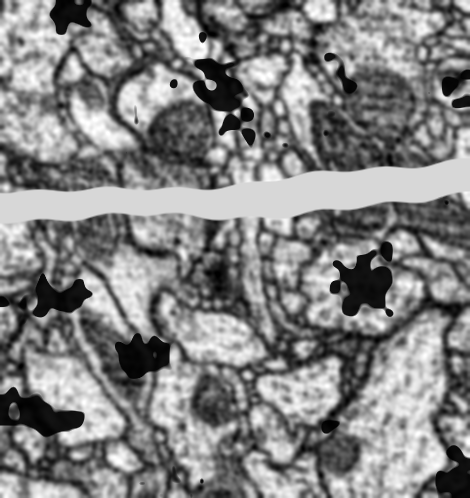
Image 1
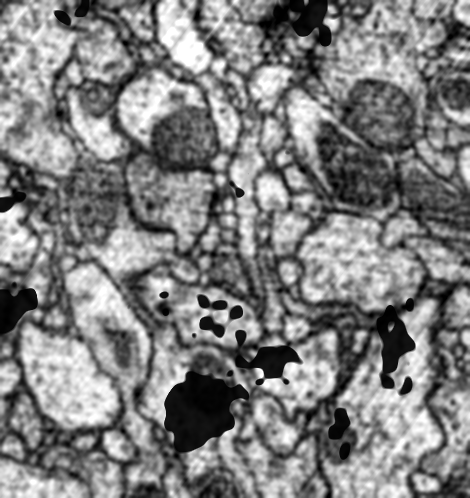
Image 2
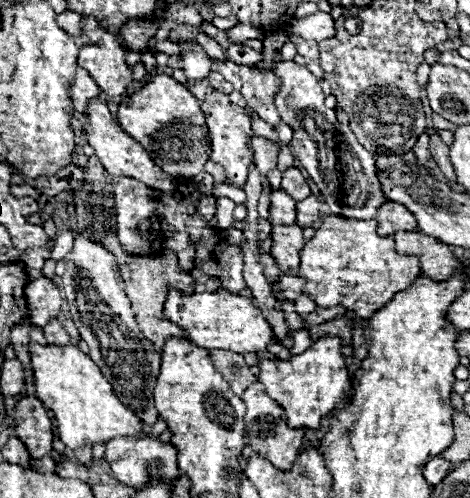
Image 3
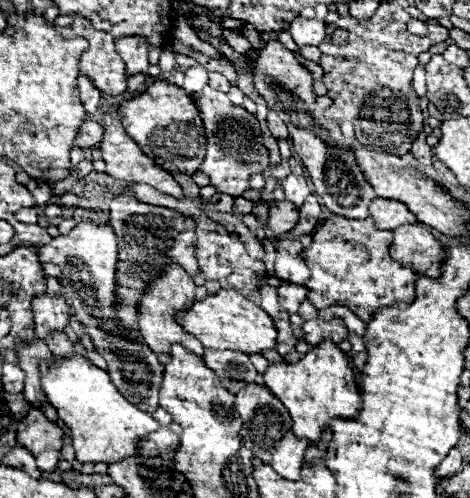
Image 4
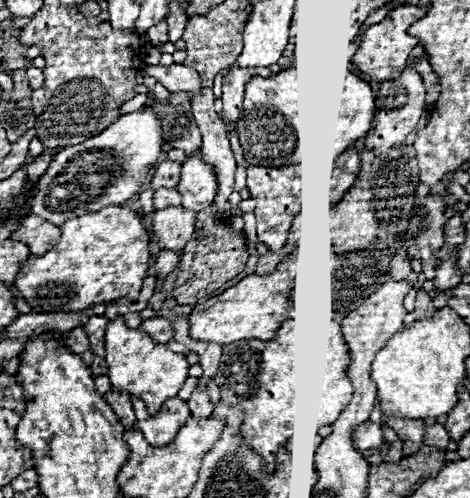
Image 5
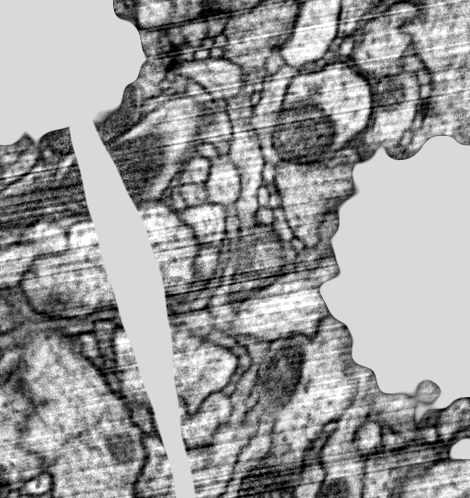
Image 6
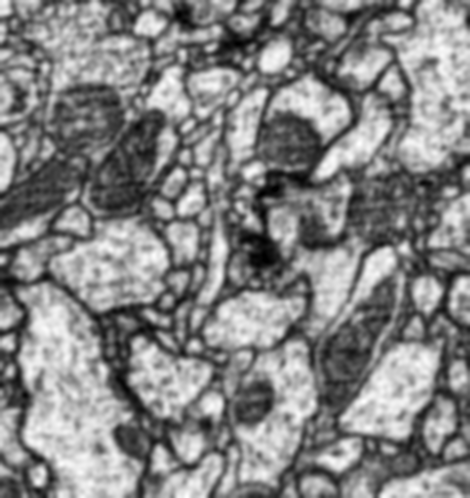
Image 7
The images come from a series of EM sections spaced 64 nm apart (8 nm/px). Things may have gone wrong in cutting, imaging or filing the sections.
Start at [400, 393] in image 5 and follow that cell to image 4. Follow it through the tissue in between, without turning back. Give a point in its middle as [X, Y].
[104, 427]

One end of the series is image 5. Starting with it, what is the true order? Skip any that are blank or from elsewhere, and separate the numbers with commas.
5, 6, 2, 1, 7, 3, 4

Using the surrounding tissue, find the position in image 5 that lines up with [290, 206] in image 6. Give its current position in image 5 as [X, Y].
[261, 211]

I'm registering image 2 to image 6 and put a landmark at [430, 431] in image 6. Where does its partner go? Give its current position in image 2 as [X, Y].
[50, 434]

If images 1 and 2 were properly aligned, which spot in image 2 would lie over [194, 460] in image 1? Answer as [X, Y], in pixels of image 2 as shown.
[194, 456]

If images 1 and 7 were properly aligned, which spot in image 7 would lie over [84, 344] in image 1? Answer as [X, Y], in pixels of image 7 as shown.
[387, 326]

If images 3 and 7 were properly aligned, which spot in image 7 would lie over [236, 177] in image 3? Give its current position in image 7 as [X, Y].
[233, 177]

